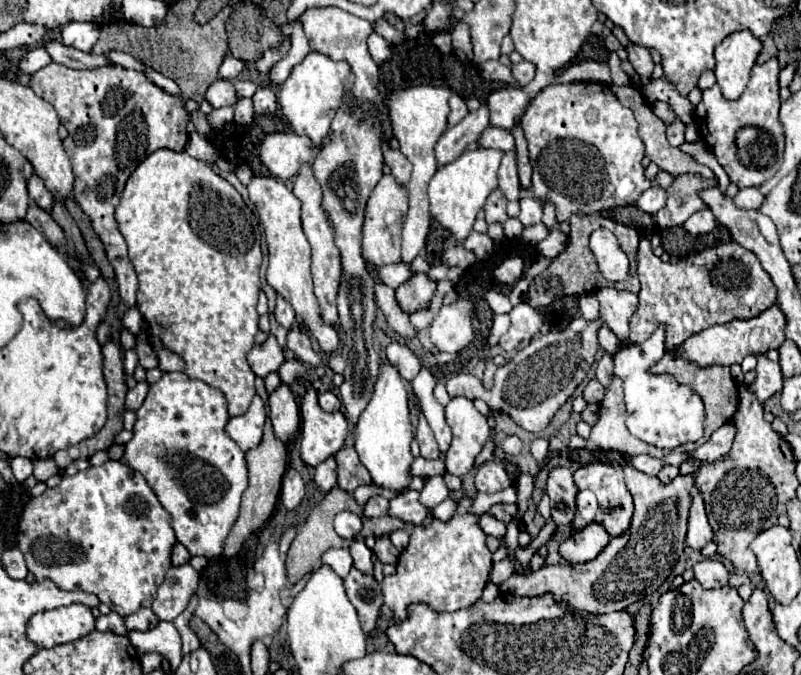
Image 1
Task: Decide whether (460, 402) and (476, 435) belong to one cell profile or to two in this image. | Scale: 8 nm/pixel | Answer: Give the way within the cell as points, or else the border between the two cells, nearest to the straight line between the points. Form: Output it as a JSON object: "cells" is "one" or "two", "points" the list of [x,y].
{"cells":"one","points":[[468,419]]}

